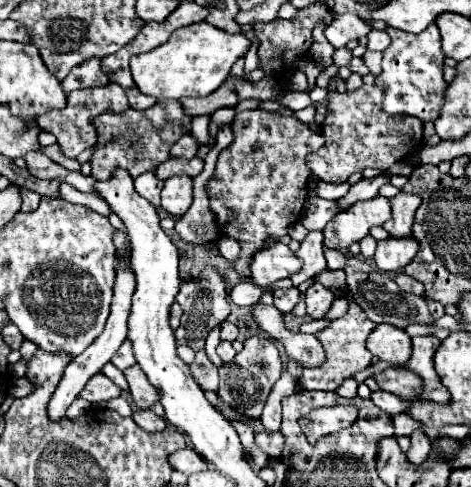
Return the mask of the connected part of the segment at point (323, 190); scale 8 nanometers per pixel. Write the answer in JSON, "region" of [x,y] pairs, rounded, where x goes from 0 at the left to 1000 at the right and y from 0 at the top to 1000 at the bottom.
{"region":[[[677,372],[677,380],[673,380],[673,400],[686,405],[686,409],[724,409],[728,400],[737,400],[741,384],[745,384],[745,380],[741,380],[737,372],[724,376],[724,380],[699,380],[699,376]]]}

